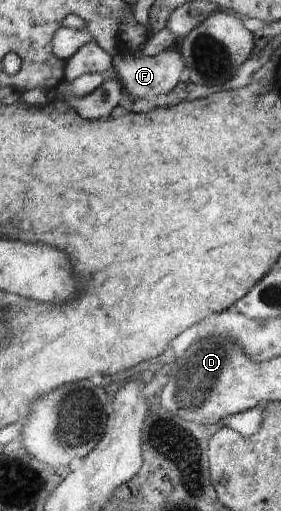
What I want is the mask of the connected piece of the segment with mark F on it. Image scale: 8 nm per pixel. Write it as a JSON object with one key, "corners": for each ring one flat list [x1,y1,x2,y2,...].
{"corners":[[174,47,170,50,161,51,155,56,142,56,138,53,119,58,119,54,116,54,111,57,111,67,115,70,124,93,130,99,135,100,152,99,160,93,168,93,168,91,174,89,180,79,184,65,178,48]]}

